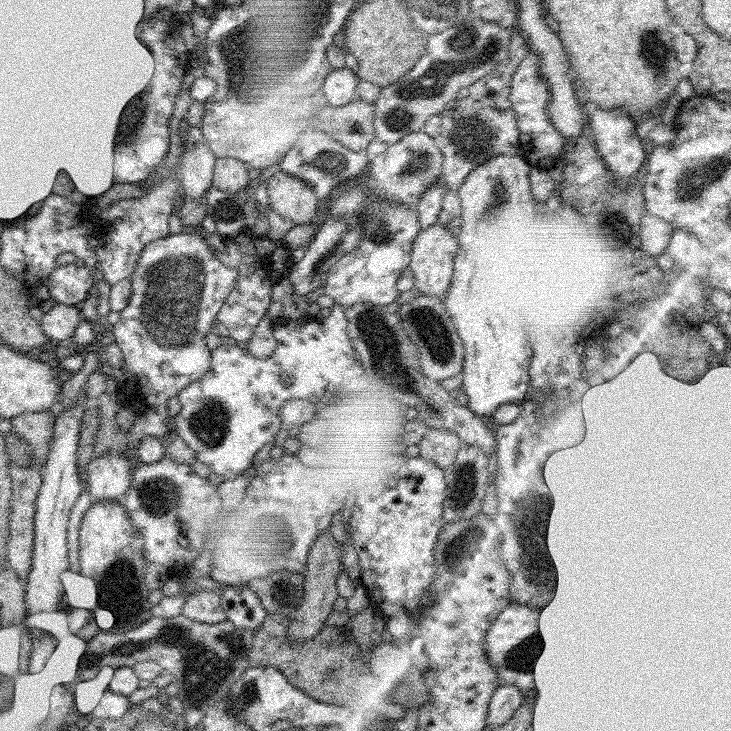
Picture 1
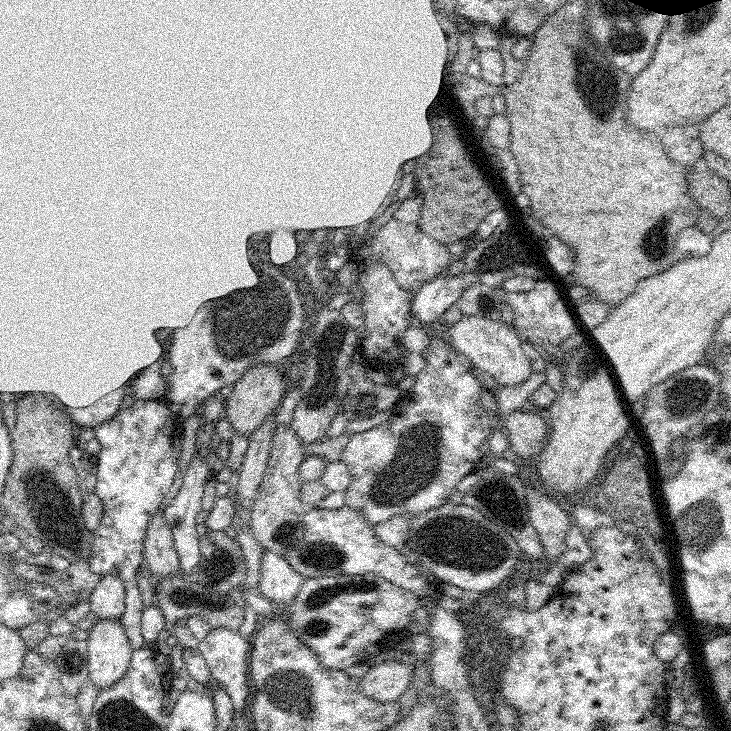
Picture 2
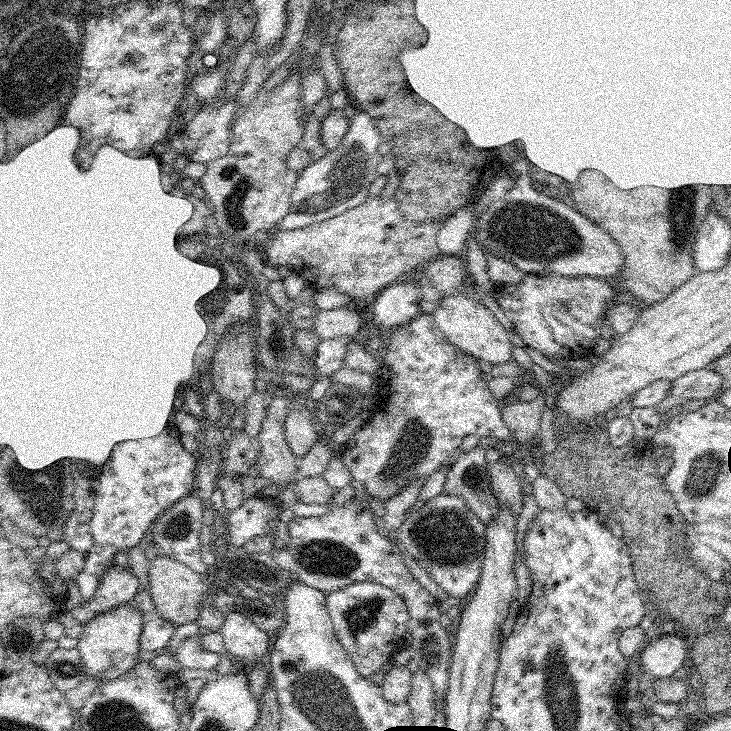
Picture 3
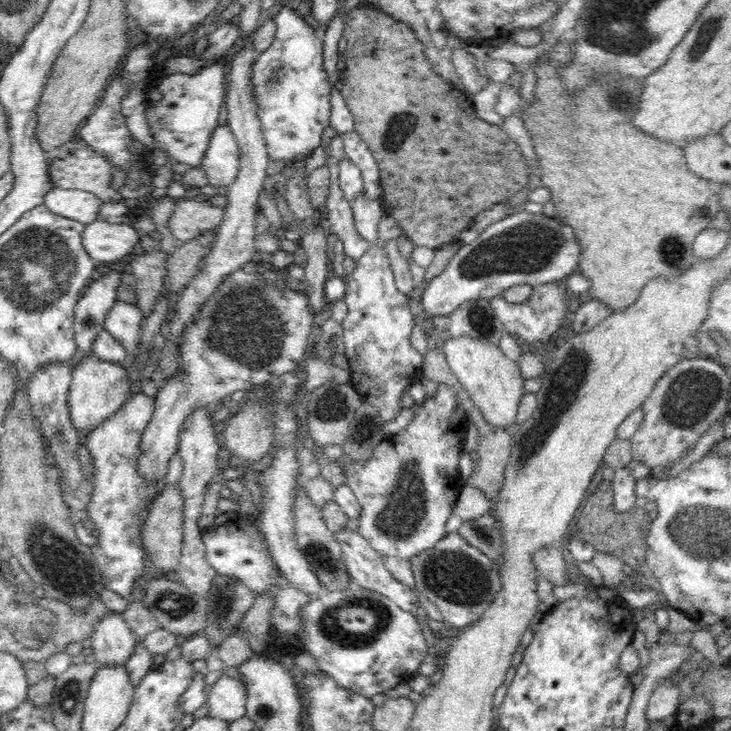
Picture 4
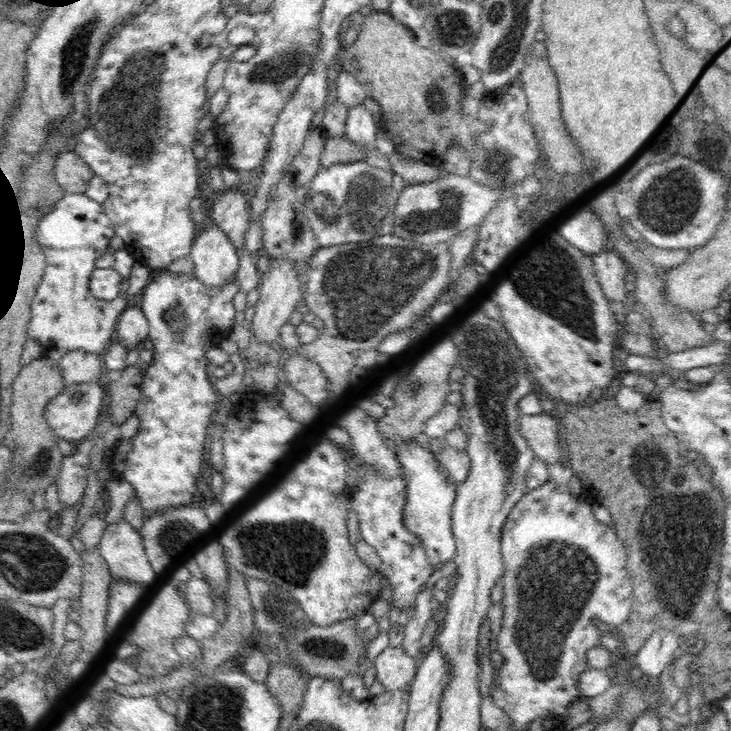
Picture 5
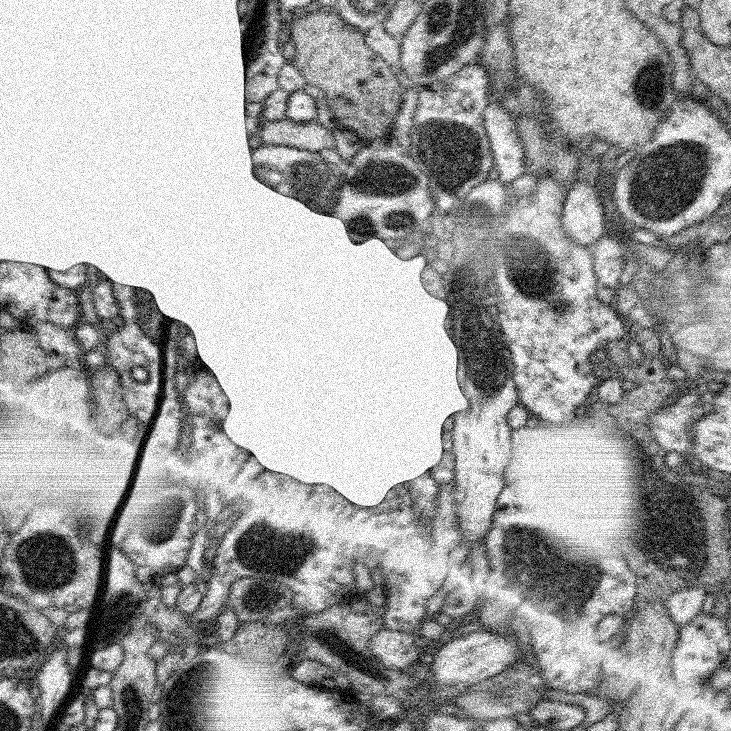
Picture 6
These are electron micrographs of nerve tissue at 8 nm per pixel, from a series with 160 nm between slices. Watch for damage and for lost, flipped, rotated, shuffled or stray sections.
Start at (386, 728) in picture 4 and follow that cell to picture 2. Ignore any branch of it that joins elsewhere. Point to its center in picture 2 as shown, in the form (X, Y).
(384, 684)

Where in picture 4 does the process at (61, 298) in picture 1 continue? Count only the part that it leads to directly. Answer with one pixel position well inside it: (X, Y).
(109, 240)

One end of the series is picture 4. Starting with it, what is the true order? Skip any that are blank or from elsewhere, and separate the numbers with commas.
4, 2, 3, 5, 6, 1

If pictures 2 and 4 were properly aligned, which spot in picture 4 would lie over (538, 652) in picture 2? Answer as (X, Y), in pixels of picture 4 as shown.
(521, 678)

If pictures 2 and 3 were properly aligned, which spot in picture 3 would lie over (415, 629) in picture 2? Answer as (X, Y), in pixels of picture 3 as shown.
(413, 643)

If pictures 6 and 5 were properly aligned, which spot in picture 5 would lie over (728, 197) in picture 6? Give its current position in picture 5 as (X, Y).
(730, 215)

